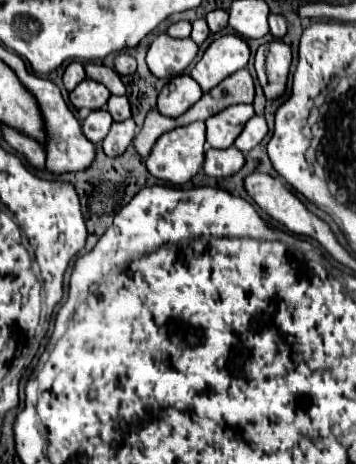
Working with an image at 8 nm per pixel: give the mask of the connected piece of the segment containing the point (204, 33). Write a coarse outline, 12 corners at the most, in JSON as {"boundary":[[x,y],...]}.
{"boundary":[[204,19],[192,23],[192,39],[202,45],[210,35]]}

